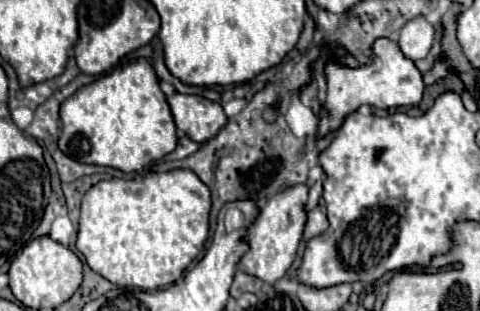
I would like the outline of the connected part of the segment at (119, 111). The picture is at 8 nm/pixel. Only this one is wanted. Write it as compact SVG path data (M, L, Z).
M145 58L119 64L95 82L79 88L63 102L61 122L59 148L63 154L83 164L109 166L121 172L141 170L177 146L177 130L169 104L159 88L153 66Z

